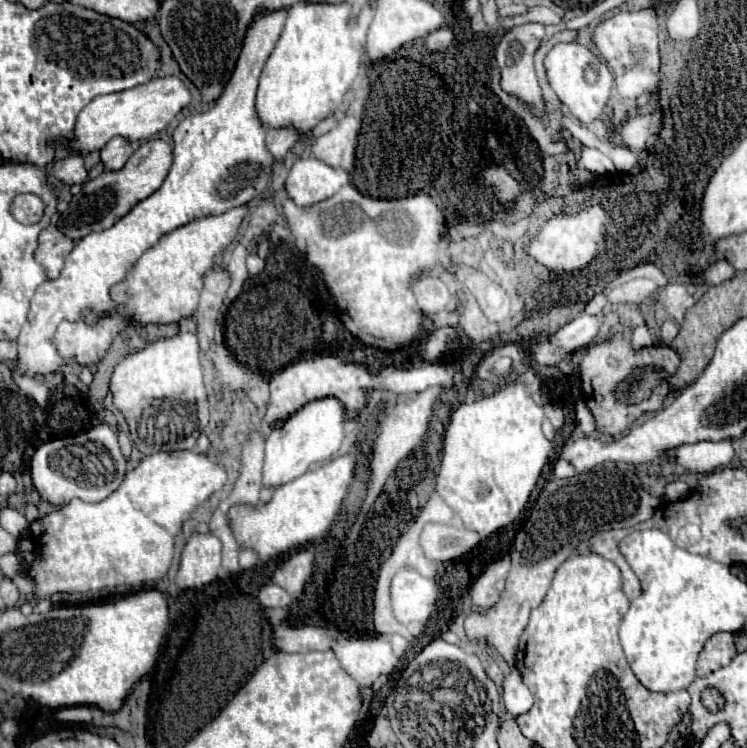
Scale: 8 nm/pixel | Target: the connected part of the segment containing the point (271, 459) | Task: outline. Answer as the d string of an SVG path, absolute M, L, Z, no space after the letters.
M326 397L304 405L280 427L272 429L266 439L266 457L264 457L264 473L262 473L264 487L276 489L286 481L292 481L294 477L306 473L316 463L334 457L344 439L344 431L342 431L344 417L346 413L342 403L334 397Z

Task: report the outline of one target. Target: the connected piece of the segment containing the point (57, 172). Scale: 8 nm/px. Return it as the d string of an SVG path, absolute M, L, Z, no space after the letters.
M72 153L64 159L58 159L52 167L52 175L58 177L62 183L86 183L88 179L88 169L84 165L84 155Z

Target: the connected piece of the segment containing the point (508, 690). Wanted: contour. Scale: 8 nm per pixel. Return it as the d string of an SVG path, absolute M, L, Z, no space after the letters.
M510 667L510 673L504 677L502 701L514 717L526 713L534 703L534 697L530 693L530 689L526 689L526 685L522 681L522 675L516 667Z

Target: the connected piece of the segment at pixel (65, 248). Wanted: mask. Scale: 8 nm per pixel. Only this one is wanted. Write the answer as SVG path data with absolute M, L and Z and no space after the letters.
M48 225L40 233L40 247L36 251L36 259L42 263L48 279L56 279L62 271L66 255L74 247L74 239L66 237L56 225Z

